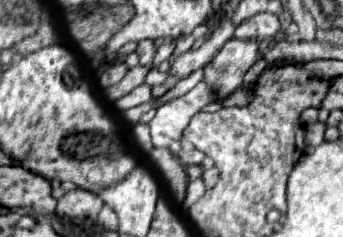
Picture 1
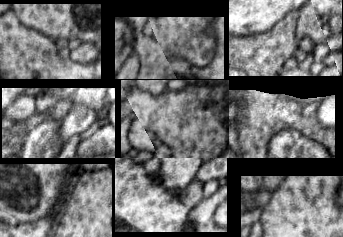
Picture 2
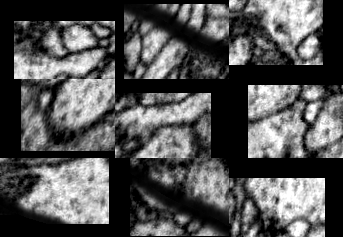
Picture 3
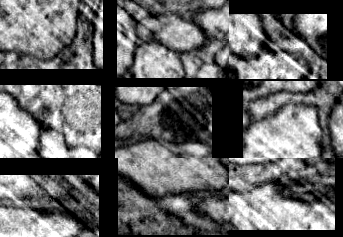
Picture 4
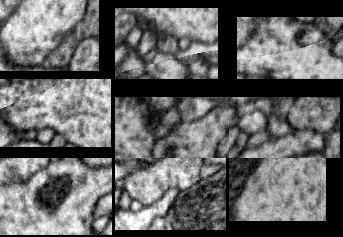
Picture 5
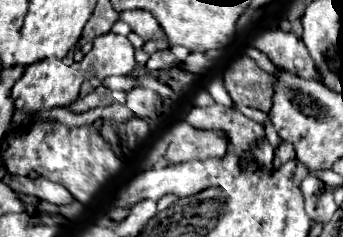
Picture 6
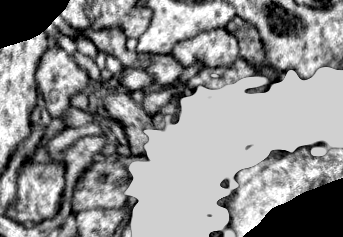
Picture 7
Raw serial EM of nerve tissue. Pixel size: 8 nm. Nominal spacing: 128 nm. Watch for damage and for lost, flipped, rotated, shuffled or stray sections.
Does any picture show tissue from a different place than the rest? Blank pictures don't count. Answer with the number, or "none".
4

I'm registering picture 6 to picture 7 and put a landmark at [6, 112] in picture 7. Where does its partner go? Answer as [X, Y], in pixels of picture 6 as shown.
[66, 74]

